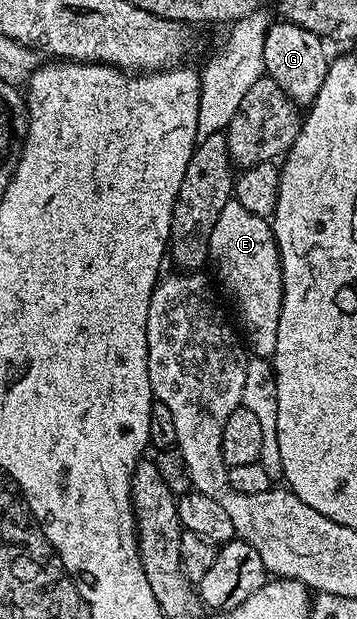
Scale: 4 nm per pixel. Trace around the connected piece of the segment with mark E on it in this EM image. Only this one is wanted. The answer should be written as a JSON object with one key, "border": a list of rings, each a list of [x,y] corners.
{"border":[[[233,198],[217,217],[217,226],[213,226],[213,234],[209,238],[209,250],[210,263],[215,263],[215,272],[228,298],[235,303],[235,312],[239,315],[238,327],[250,355],[274,357],[277,350],[277,322],[281,318],[283,301],[283,275],[270,223],[264,217],[245,210],[245,206]]]}

